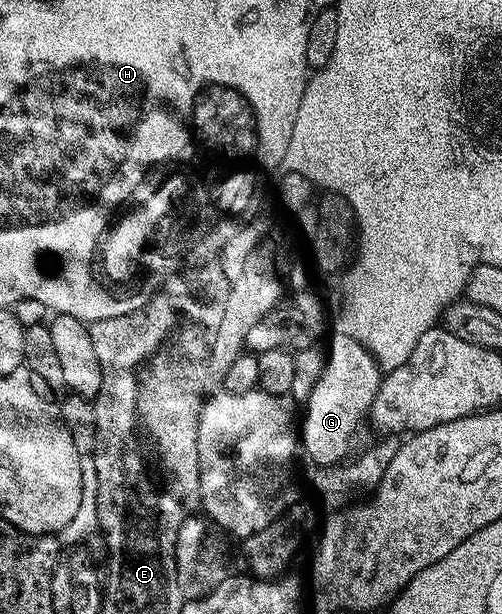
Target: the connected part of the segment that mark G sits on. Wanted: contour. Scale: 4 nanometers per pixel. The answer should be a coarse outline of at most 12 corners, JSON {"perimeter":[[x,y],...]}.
{"perimeter":[[353,335],[330,342],[305,400],[318,469],[352,450],[382,379]]}

